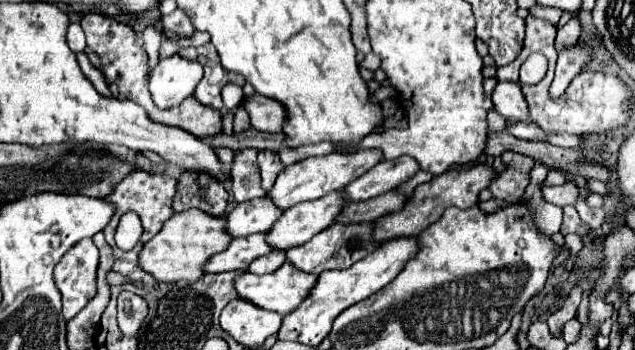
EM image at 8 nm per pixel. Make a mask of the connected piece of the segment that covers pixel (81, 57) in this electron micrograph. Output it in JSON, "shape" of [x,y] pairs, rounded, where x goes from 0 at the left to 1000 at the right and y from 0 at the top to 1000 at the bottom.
{"shape":[[[118,151],[121,174],[126,186],[128,203],[142,226],[146,237],[150,254],[167,277],[176,274],[175,260],[170,251],[170,240],[167,237],[161,206],[151,197],[140,174],[137,157],[134,151]]]}

